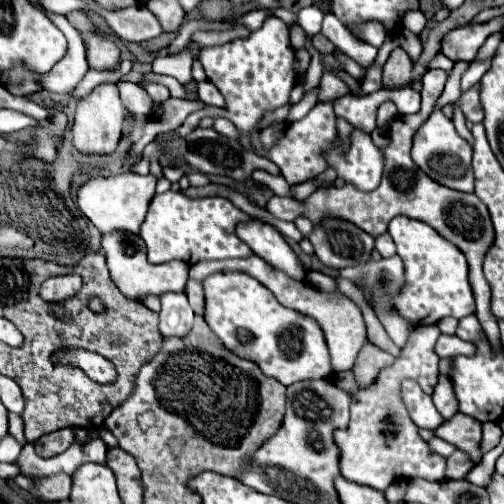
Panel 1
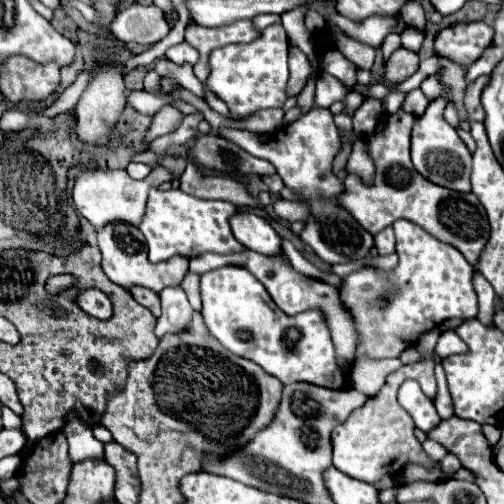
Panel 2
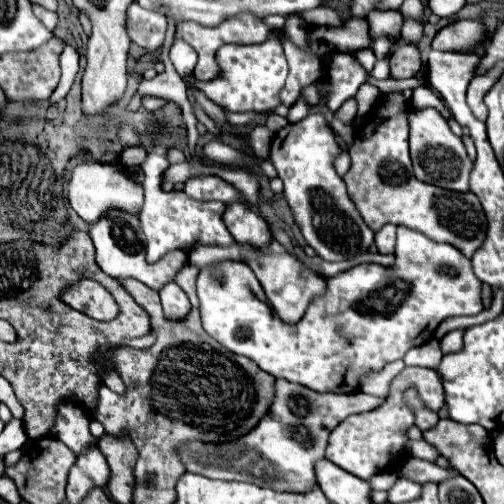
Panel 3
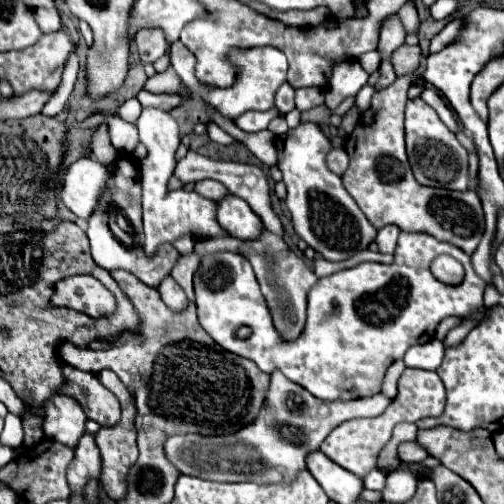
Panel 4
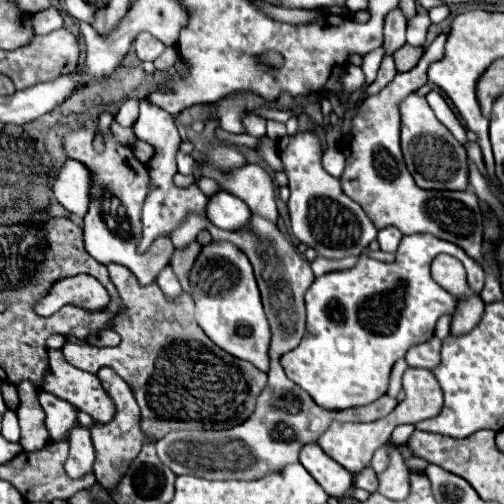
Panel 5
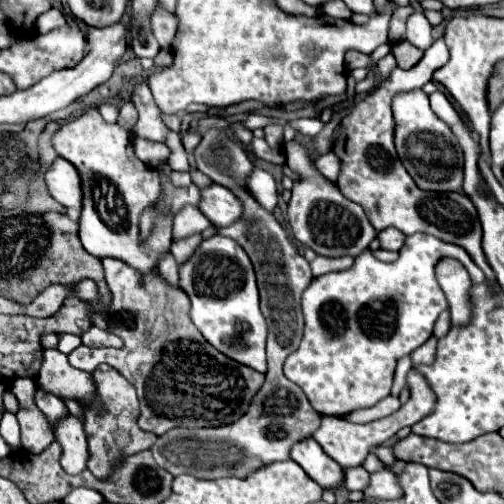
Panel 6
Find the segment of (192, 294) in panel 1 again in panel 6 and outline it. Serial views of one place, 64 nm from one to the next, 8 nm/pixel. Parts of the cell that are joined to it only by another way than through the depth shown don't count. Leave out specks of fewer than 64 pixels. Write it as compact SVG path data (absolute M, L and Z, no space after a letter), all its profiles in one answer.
M200 234L190 236L190 238L186 238L186 240L180 240L180 242L172 242L170 252L172 252L172 256L176 258L178 266L180 266L180 264L184 264L186 260L190 260L192 252L194 252L194 250L200 246L200 242L202 242Z

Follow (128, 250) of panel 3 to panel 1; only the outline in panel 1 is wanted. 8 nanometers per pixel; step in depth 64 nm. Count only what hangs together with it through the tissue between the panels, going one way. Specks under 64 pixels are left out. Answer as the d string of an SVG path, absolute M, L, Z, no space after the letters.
M112 232L102 236L102 248L106 252L110 276L126 298L134 302L142 302L148 296L162 296L164 292L184 292L188 282L188 264L182 260L172 260L158 266L150 264L146 260L144 240L140 236L126 234L126 232Z

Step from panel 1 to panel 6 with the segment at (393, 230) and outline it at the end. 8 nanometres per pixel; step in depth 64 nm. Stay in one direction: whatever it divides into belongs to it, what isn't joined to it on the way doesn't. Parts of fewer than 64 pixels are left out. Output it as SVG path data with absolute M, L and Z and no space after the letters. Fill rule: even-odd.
M430 234L408 236L398 260L392 264L380 262L370 256L370 250L364 250L360 256L356 256L352 268L330 272L312 280L302 296L302 310L306 318L304 338L300 342L300 348L286 358L284 374L288 380L296 382L304 390L316 412L328 416L344 416L352 410L374 406L390 394L396 362L424 344L432 336L432 328L440 312L448 310L446 296L434 278L434 264L444 256L460 260L464 268L468 268L472 284L484 282L484 272L472 262L464 248L442 242ZM212 236L180 268L180 288L190 296L192 322L216 350L258 372L266 372L266 320L260 312L254 270L252 266L242 270L242 266L226 264L250 264L250 258L234 240ZM324 318L336 318L336 332L332 332L330 324Z

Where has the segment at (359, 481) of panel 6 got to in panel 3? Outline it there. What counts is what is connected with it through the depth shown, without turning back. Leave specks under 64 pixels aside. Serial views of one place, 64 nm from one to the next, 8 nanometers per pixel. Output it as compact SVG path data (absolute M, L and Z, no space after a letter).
M380 472L370 480L372 490L388 490L392 488L392 484L398 480L398 476L394 472Z

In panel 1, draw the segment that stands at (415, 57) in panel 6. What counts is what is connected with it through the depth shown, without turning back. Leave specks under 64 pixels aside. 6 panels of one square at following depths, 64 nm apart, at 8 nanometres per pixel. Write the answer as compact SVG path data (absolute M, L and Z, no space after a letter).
M394 48L382 70L382 84L386 88L406 86L412 80L412 72L414 72L414 64L410 56L402 48Z

